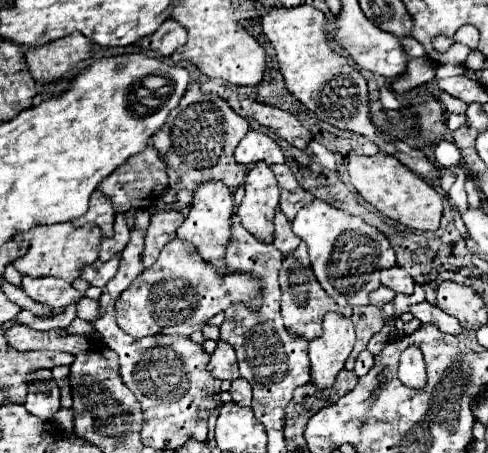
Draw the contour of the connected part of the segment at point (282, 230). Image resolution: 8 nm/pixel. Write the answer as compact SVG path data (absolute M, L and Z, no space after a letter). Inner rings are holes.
M281 210L275 212L275 234L273 234L273 244L283 252L283 256L291 254L297 246L299 246L299 236L293 234L291 230L291 222L287 220L287 216L283 216Z

